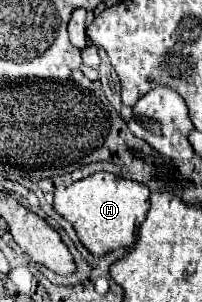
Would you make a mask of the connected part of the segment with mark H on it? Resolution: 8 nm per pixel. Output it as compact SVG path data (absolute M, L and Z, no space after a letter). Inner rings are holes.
M97 172L87 176L71 186L57 186L55 188L55 210L73 224L79 240L85 248L101 256L115 248L131 246L137 238L137 228L147 216L149 210L149 188L143 182L131 180L129 176L115 176L111 172Z

